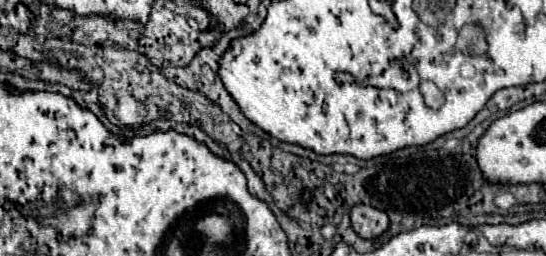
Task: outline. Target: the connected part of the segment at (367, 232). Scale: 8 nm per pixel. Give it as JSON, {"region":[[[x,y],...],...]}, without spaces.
{"region":[[[355,205],[351,209],[351,227],[363,239],[375,239],[389,227],[389,219],[371,205]]]}

